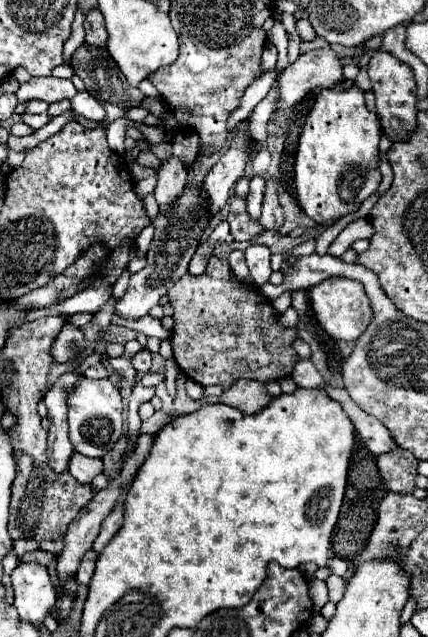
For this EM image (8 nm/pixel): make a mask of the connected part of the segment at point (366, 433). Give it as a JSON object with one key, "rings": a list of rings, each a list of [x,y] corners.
{"rings":[[[326,383],[324,387],[328,389],[328,393],[330,393],[332,399],[336,399],[336,401],[342,403],[344,411],[346,411],[348,417],[354,421],[354,425],[356,425],[356,429],[358,429],[358,435],[362,437],[364,445],[368,447],[368,451],[370,451],[374,457],[378,457],[378,455],[382,455],[382,453],[392,451],[392,449],[398,447],[398,443],[394,443],[394,437],[390,435],[390,431],[386,431],[386,427],[384,427],[378,419],[374,419],[372,415],[364,413],[364,411],[350,399],[350,395],[348,395],[348,391],[346,391],[344,387],[338,389],[338,387],[330,387],[328,383]]]}

